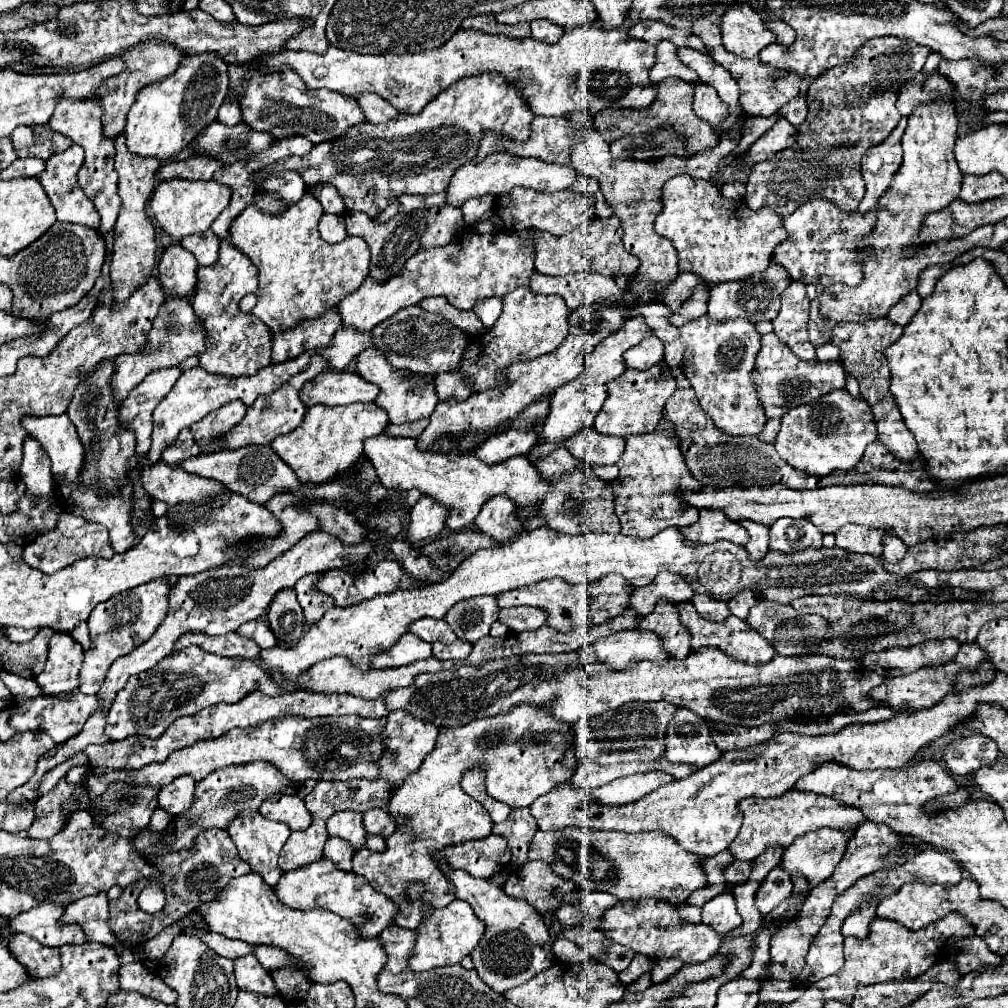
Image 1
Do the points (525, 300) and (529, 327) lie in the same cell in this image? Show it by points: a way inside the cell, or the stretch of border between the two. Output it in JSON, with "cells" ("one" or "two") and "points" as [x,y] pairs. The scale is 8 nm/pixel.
{"cells":"one","points":[[526,314]]}

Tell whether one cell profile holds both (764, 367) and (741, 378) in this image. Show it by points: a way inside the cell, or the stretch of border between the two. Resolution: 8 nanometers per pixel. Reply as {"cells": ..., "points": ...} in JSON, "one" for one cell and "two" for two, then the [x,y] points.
{"cells":"two","points":[[761,336],[760,350],[756,357],[751,380],[755,385],[757,398],[763,407],[764,417],[767,420]]}

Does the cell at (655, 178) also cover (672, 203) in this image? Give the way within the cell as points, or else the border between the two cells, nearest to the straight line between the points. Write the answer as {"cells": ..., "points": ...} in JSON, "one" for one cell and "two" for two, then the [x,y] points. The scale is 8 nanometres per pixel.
{"cells":"two","points":[[655,225],[655,220],[663,209],[662,191],[664,185],[671,178],[679,174],[686,174]]}

